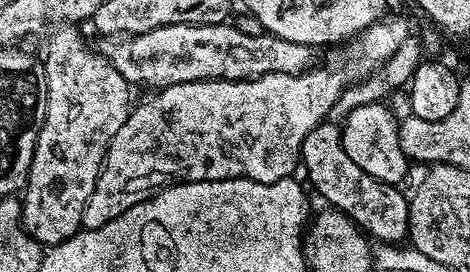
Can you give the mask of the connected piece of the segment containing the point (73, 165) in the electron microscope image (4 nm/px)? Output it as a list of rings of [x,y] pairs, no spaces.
[[[63,23],[56,29],[59,30],[52,35],[47,45],[47,57],[42,58],[47,84],[45,119],[27,172],[27,184],[21,193],[23,229],[38,245],[44,247],[60,245],[79,232],[85,203],[89,203],[89,195],[93,195],[93,187],[107,158],[109,143],[113,135],[121,131],[121,123],[125,123],[133,108],[132,86],[95,47],[90,44],[87,46],[86,39],[75,30],[78,28],[74,24]]]

